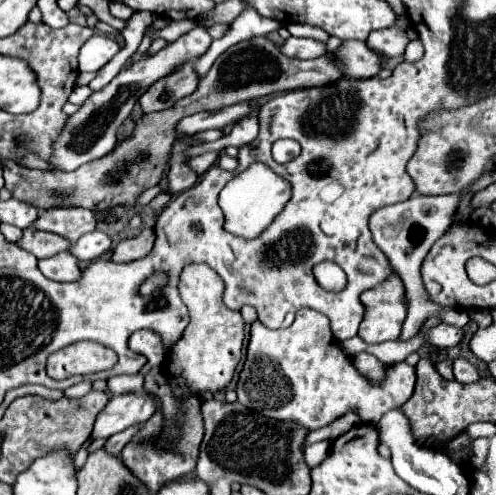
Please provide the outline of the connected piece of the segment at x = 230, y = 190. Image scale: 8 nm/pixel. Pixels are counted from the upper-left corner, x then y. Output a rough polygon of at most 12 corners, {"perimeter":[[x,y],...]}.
{"perimeter":[[251,164],[221,192],[225,230],[259,236],[291,184]]}

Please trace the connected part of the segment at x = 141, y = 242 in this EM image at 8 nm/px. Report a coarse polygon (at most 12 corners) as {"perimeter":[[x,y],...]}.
{"perimeter":[[153,228],[121,240],[113,250],[113,262],[133,262],[153,248]]}

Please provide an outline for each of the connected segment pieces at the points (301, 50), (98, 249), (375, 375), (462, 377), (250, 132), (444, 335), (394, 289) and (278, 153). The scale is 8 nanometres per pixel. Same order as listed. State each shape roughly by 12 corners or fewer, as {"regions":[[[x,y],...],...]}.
{"regions":[[[289,38],[281,52],[289,58],[319,58],[327,44],[311,38]],[[101,230],[85,234],[71,246],[79,260],[95,260],[111,250]],[[373,354],[353,356],[367,380],[383,382],[387,366]],[[465,358],[453,360],[453,374],[463,384],[479,380],[477,368]],[[246,116],[219,140],[193,146],[189,158],[250,144],[259,133],[257,116]],[[437,324],[427,330],[425,340],[437,348],[457,346],[463,330]],[[391,276],[361,294],[367,344],[397,340],[407,306],[403,282]],[[279,139],[273,144],[274,160],[283,164],[301,152],[293,139]]]}

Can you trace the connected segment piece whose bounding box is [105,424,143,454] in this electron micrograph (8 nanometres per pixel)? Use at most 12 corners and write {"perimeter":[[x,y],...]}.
{"perimeter":[[135,424],[107,440],[105,450],[121,454],[121,448],[139,432]]}

